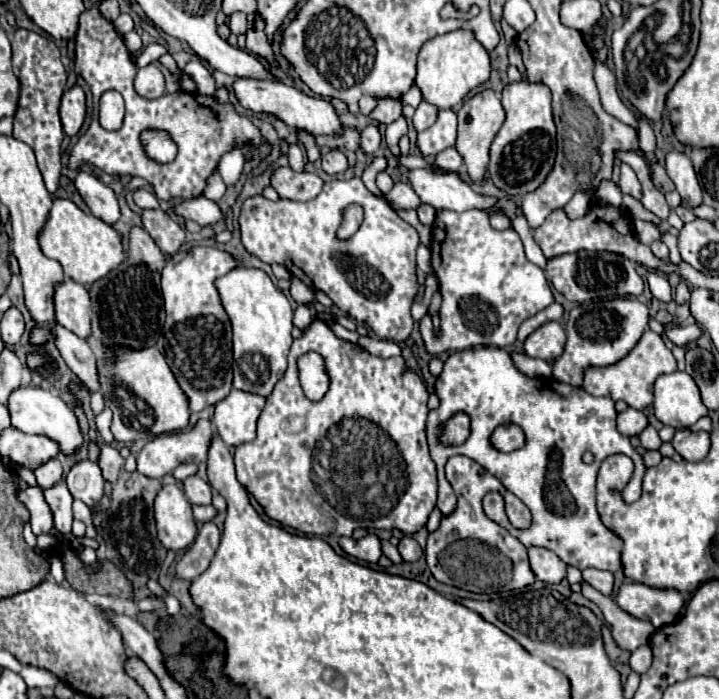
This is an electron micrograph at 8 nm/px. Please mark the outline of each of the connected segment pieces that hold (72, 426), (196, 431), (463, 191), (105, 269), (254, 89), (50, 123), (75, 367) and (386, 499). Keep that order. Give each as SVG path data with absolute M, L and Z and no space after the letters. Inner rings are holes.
M21 384L9 396L7 408L9 408L9 414L11 414L11 426L19 428L25 434L43 434L43 436L49 436L49 438L57 440L65 454L73 454L77 450L77 446L83 442L83 436L81 436L75 414L63 402L63 398L53 390L45 390L41 386Z
M197 420L197 424L189 432L171 432L171 434L159 434L153 440L149 440L143 450L137 456L137 470L149 478L161 478L169 474L175 466L183 462L207 462L209 442L213 440L213 426L209 420Z
M409 170L407 174L411 188L421 198L421 202L453 210L453 212L465 212L471 208L487 210L495 206L493 196L483 196L473 192L457 174L435 174L431 170Z
M69 198L53 200L49 218L39 234L39 246L45 256L57 260L63 266L65 276L87 286L109 274L125 260L119 234L99 218L81 212Z
M239 78L233 82L233 92L239 100L239 104L245 110L251 110L255 114L273 114L275 118L283 120L287 126L293 128L303 128L315 136L319 134L337 134L341 130L341 122L333 110L333 106L329 102L325 102L323 98L311 98L305 92L293 88L293 86L285 86L283 82L269 82L269 80L253 80L253 78Z
M17 30L11 40L11 46L13 46L13 72L21 84L19 108L15 112L13 138L33 148L45 186L49 192L55 192L59 186L59 176L61 176L63 128L59 120L59 102L61 102L65 82L67 82L65 66L63 66L59 48L51 40L35 32Z
M59 322L53 324L53 344L59 350L65 364L71 372L87 386L89 392L99 390L97 382L97 368L95 368L95 354L91 352L87 340L77 338L71 330L65 330Z
M315 320L301 338L293 340L287 372L267 396L267 404L257 420L257 438L235 450L237 480L257 498L269 518L309 536L351 536L355 528L397 528L403 534L415 534L425 526L437 504L435 462L427 448L427 398L425 382L405 366L401 356L369 356L357 346L339 340L323 320ZM309 350L319 352L327 360L331 378L329 392L317 404L305 398L297 378L297 358ZM291 420L301 420L295 432L287 428Z

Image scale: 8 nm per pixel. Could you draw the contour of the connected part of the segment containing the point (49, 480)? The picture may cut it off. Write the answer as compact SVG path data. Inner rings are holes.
M51 458L49 462L37 466L37 468L33 470L33 474L35 474L37 484L39 484L41 488L49 488L49 486L53 486L53 484L57 484L57 482L61 480L63 468L61 468L61 462L59 462L57 458Z

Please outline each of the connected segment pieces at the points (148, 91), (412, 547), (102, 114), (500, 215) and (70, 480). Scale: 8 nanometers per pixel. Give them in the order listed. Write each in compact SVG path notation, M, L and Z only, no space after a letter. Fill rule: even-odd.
M155 64L141 68L135 76L135 92L143 98L159 98L165 94L165 78Z
M403 536L401 538L399 552L401 552L401 556L403 556L405 562L417 562L421 558L421 554L423 554L419 542L415 538L411 538L411 536Z
M107 90L99 102L99 122L107 130L119 130L123 126L123 96L117 90Z
M503 210L491 212L489 218L491 218L491 226L493 226L495 230L507 230L507 228L511 228L511 220L505 216Z
M85 458L71 466L69 474L65 476L67 488L73 498L83 500L89 508L95 508L103 496L105 480L101 476L101 468L97 462Z

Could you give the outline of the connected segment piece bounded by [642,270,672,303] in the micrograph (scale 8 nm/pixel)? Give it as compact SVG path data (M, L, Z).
M644 270L642 273L647 276L647 282L652 295L661 302L668 303L672 301L672 291L669 282L665 277L658 275L656 272Z

